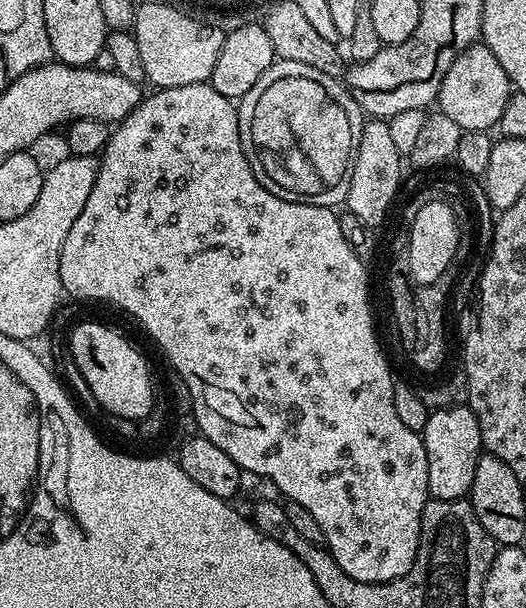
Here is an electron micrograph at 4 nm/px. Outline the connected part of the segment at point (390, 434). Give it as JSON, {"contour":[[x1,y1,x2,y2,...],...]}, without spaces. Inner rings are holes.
{"contour":[[209,83,201,85,185,85,184,87,172,87,171,89,158,89,154,94,143,96,141,104,133,109,122,121,113,126,110,138,106,148,100,154,100,164,96,183,92,183,92,195,88,195,88,203,84,203,84,211,80,211,80,216,76,218,76,223,72,223,72,228,68,230,68,235,64,238,64,247,60,251,60,279,62,288,67,294,74,297,83,297,86,301,107,301,110,305,115,305,118,309,123,309,130,317,135,317,142,324,142,329,162,348,164,356,170,360,170,365,176,372,182,376,182,381,186,384,186,389,190,392,190,401,194,404,194,417,198,420,197,432,216,443,224,455,228,455,235,461,239,469,256,471,256,475,264,475,276,483,279,494,286,501,295,501,300,503,300,507,308,507,310,514,316,518,316,523,320,523,320,531,324,531,324,545,329,549,330,554,336,559,340,571,352,579,356,579,365,585,372,583,384,583,385,581,395,581,400,579,412,567,412,563,418,554,418,544,420,543,420,531,422,530,422,512,427,501,431,500,430,488,428,487,428,455,424,451,421,433,412,431,412,427,404,427,400,415,396,415,396,403,394,402,394,386,396,378,390,374,390,365,386,362,386,353,382,350,382,345,378,342,378,333,374,330,374,313,370,310,370,281,366,278,367,262,361,261,348,247,348,239,344,239,344,231,340,231,338,222,339,214,333,208,325,205,305,205,295,201,285,201,276,195,272,195,256,179,252,167,242,150,240,143,240,127,238,126,238,110,235,102,229,97,220,95]]}

